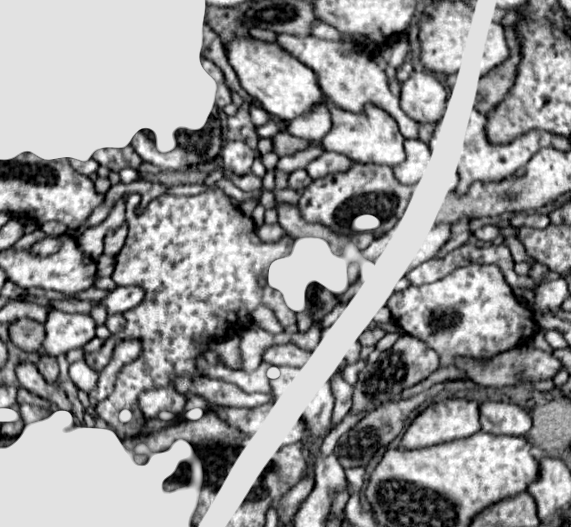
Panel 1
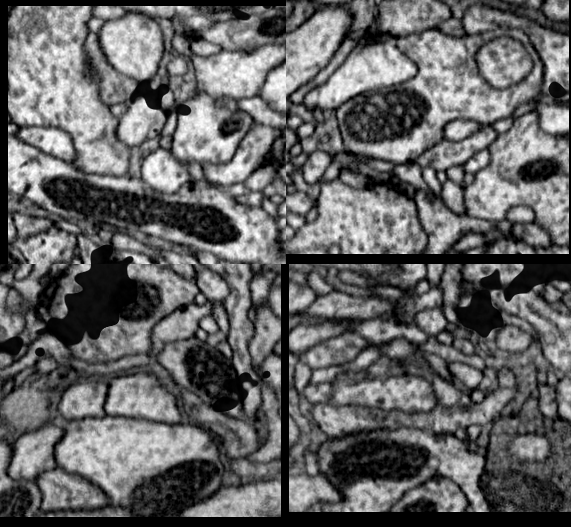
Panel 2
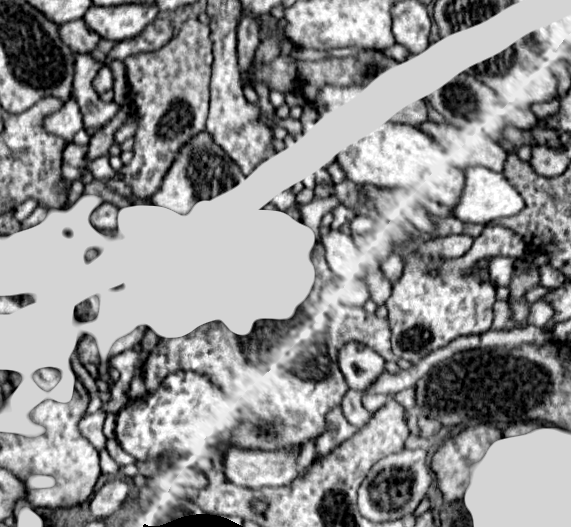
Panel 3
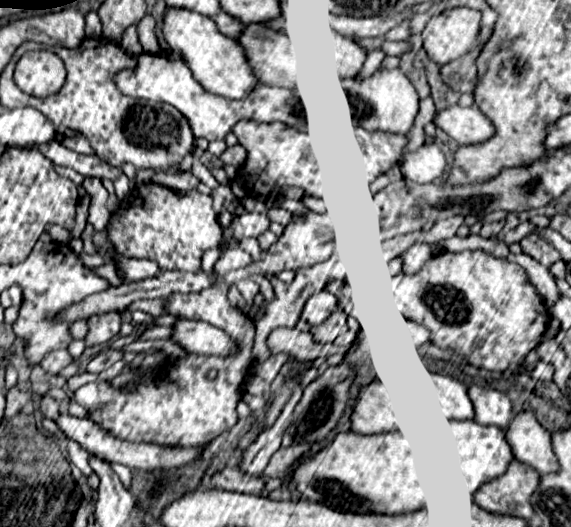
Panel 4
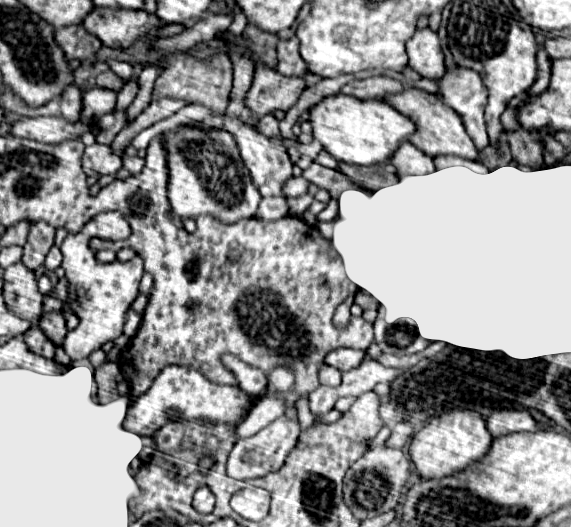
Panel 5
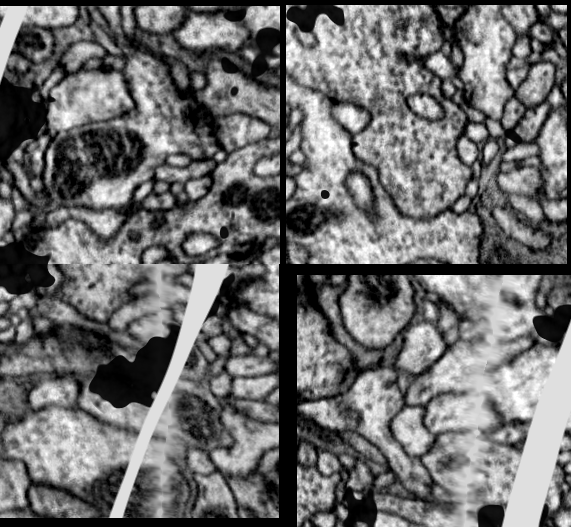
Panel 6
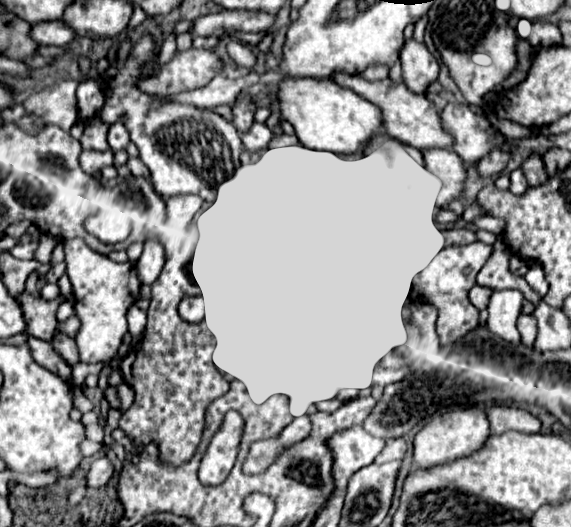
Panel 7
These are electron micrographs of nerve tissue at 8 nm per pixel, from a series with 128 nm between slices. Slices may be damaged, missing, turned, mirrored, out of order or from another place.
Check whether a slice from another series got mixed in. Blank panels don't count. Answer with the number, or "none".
none

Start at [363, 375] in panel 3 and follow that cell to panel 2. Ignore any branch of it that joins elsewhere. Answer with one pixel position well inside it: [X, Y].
[303, 337]

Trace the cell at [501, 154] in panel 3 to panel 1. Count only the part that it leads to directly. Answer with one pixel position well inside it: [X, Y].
[347, 74]

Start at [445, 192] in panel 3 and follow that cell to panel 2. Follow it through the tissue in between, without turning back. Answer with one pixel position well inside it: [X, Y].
[205, 135]

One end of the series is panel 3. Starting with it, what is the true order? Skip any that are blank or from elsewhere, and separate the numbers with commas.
3, 5, 7, 6, 1, 2, 4

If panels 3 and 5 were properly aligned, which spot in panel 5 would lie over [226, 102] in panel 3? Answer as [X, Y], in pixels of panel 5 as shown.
[242, 119]

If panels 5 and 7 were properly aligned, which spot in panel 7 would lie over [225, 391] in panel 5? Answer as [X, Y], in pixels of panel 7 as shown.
[232, 394]

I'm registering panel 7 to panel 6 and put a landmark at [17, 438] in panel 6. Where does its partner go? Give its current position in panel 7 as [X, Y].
[544, 461]

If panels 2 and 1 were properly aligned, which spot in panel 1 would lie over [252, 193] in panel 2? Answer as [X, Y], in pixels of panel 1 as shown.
[313, 182]

